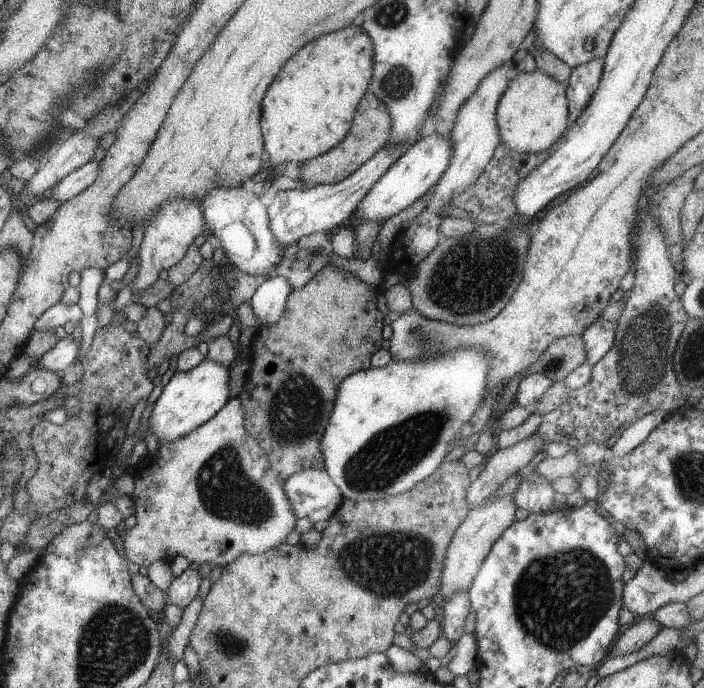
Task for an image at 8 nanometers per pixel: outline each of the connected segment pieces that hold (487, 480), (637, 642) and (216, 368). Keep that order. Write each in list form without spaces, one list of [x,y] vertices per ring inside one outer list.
[[[536,430],[532,436],[528,436],[526,440],[518,442],[515,446],[493,450],[482,464],[478,478],[472,482],[466,492],[466,500],[470,507],[478,506],[508,478],[517,475],[522,468],[526,468],[538,452],[542,453],[542,446],[548,443]]]
[[[645,615],[640,621],[632,623],[630,628],[618,637],[609,650],[609,657],[625,656],[645,646],[662,630],[664,626],[652,615]]]
[[[208,358],[190,371],[173,373],[164,380],[164,390],[156,400],[148,420],[148,430],[156,436],[158,442],[170,444],[206,424],[231,398],[230,374],[230,367]]]

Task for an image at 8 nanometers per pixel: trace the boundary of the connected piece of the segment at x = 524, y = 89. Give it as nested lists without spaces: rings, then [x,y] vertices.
[[[538,69],[532,70],[532,72],[522,72],[516,76],[512,80],[512,86],[508,86],[502,94],[496,108],[496,124],[500,132],[499,144],[506,144],[506,148],[522,154],[538,154],[548,150],[569,128],[566,88],[567,84],[558,84],[558,82],[554,82],[554,78],[550,80],[544,72],[540,72]]]

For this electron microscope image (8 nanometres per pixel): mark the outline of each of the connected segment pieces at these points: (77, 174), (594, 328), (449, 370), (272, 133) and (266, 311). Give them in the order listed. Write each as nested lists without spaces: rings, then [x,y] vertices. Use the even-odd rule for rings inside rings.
[[[92,160],[77,170],[70,172],[68,176],[64,176],[64,179],[60,180],[52,188],[52,194],[46,199],[53,199],[64,203],[70,200],[70,198],[77,196],[84,188],[87,188],[98,178],[98,172],[100,172],[98,164],[100,164],[100,160]]]
[[[597,321],[590,326],[584,334],[584,352],[586,352],[586,364],[590,366],[596,365],[606,354],[610,348],[614,346],[616,339],[616,326],[615,322]]]
[[[460,348],[428,360],[393,361],[384,367],[349,375],[338,390],[332,416],[322,438],[324,470],[345,499],[370,501],[407,492],[432,476],[445,460],[461,427],[481,408],[492,358],[484,348]]]
[[[348,26],[344,30],[320,36],[306,44],[300,52],[282,66],[263,99],[260,120],[266,161],[276,169],[288,162],[304,160],[325,154],[344,140],[350,132],[358,104],[365,96],[374,72],[374,42],[360,26]]]
[[[270,276],[259,281],[258,289],[249,301],[260,322],[259,328],[271,327],[282,318],[286,302],[292,292],[284,276]]]

